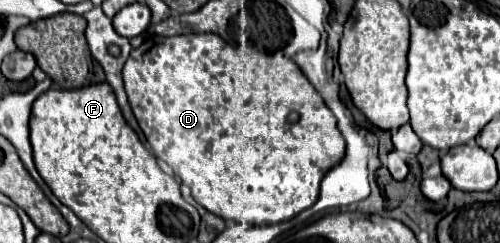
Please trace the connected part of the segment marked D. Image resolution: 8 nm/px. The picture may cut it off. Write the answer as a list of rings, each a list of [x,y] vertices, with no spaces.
[[[189,33],[177,37],[149,35],[141,47],[131,51],[123,67],[123,81],[125,81],[129,105],[141,127],[141,133],[137,135],[141,143],[154,155],[161,169],[178,181],[182,197],[186,202],[197,201],[199,205],[203,205],[207,211],[211,211],[221,219],[233,219],[249,225],[271,225],[271,223],[289,221],[293,215],[301,213],[303,209],[311,207],[311,203],[315,203],[315,199],[319,197],[319,183],[325,171],[335,167],[335,163],[339,163],[339,159],[343,159],[345,155],[345,139],[337,129],[337,121],[333,113],[327,109],[327,105],[323,103],[321,95],[313,89],[309,79],[301,73],[293,57],[294,55],[287,57],[281,51],[265,53],[265,51],[255,50],[255,47],[233,47],[227,45],[223,39],[219,39],[219,35],[215,33]]]

